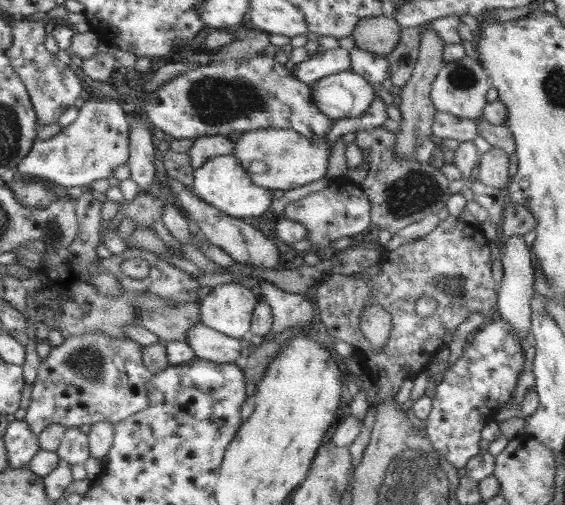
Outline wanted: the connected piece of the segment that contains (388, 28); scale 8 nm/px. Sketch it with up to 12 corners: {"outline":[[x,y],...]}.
{"outline":[[395,18],[359,21],[356,48],[387,57],[399,44]]}

